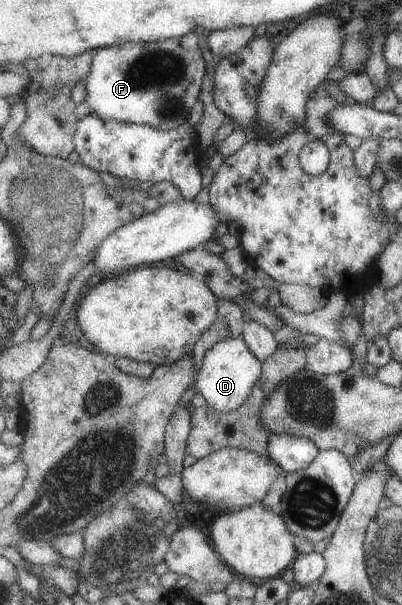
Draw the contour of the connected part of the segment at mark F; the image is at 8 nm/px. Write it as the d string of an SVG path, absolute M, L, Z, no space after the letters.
M194 30L187 36L171 38L163 42L129 44L129 46L119 44L98 50L85 86L86 102L91 108L91 114L125 124L149 124L163 132L177 130L185 125L185 122L195 119L193 110L199 102L199 96L203 92L203 82L207 76L207 62L203 56L203 48L199 44L201 44L201 36Z

